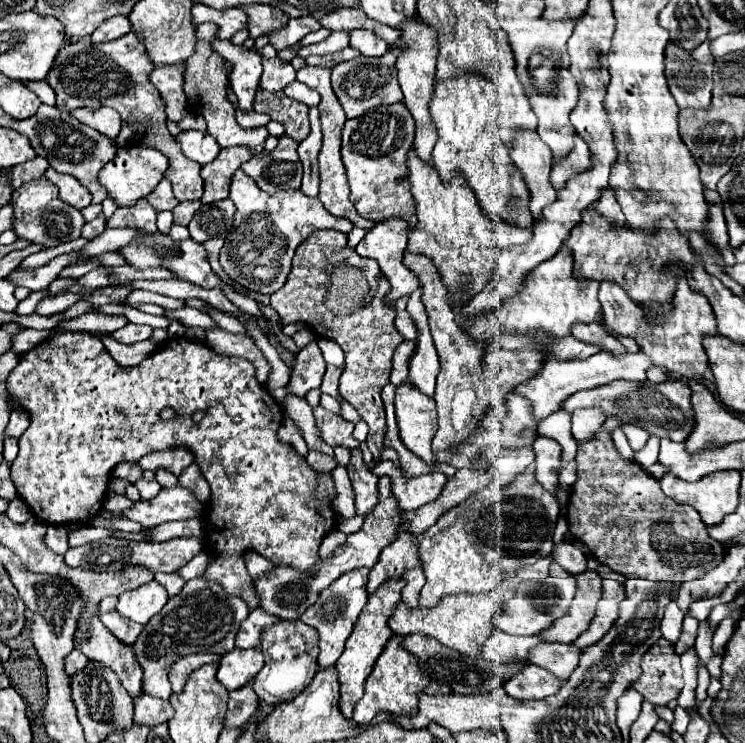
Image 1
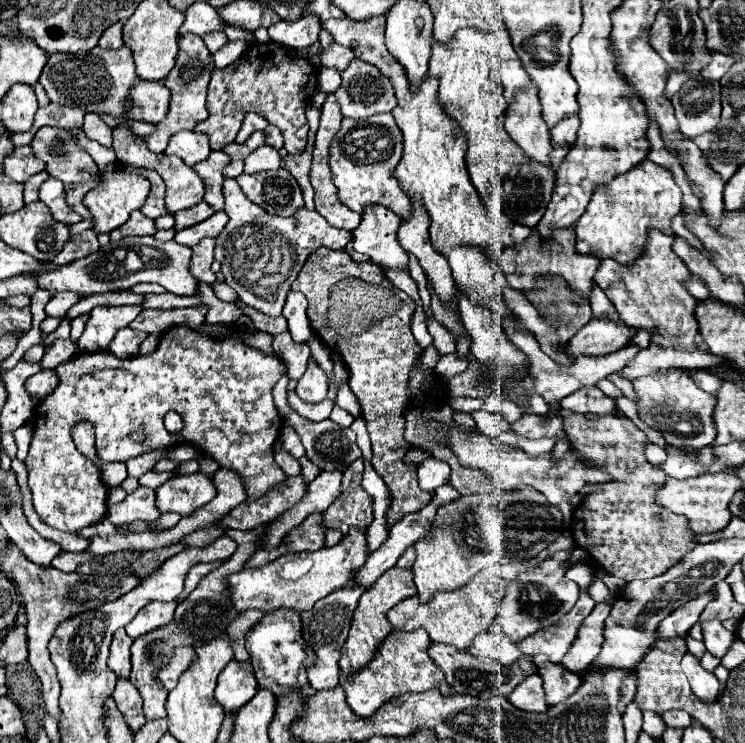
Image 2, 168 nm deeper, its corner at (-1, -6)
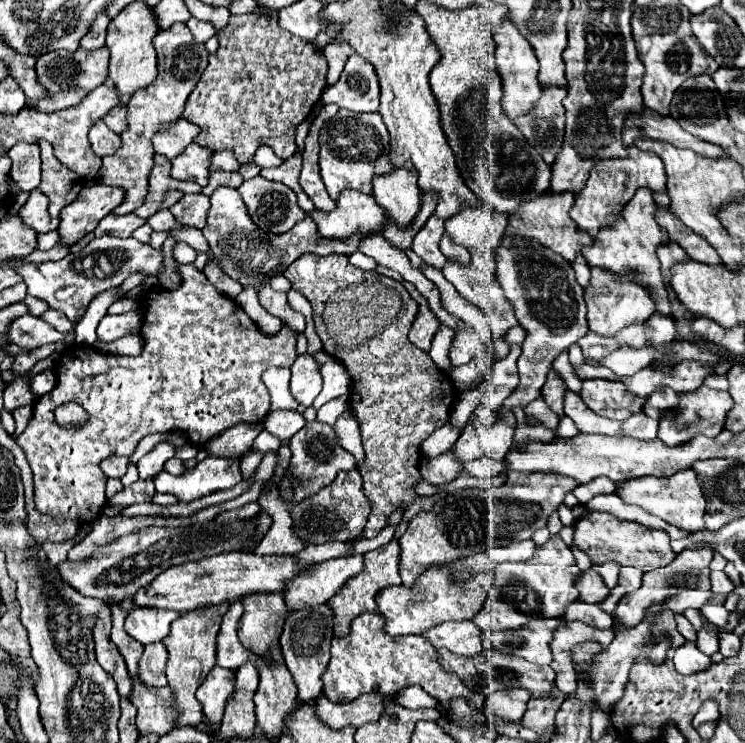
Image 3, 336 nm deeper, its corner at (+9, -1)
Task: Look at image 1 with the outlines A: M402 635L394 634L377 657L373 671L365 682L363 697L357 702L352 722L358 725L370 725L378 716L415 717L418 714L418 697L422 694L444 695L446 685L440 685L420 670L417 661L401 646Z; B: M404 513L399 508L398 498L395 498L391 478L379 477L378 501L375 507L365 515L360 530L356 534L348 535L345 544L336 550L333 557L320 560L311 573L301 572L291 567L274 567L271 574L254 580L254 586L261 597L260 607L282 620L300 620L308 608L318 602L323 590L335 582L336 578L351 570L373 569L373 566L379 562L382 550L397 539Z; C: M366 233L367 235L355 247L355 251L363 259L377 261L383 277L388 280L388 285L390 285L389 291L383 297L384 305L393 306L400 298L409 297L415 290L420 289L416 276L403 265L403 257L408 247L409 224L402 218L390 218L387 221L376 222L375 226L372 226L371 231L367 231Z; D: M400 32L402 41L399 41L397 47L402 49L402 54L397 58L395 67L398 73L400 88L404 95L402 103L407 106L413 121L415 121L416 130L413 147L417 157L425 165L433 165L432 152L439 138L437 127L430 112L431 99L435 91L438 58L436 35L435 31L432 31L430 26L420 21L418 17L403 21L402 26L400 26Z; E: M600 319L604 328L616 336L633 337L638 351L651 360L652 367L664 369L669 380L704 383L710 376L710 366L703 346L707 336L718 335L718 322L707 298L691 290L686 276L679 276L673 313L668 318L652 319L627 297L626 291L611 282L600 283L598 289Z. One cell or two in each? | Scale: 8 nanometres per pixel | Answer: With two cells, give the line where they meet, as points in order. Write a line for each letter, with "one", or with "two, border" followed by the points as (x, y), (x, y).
A: one
B: one
C: one
D: one
E: one

